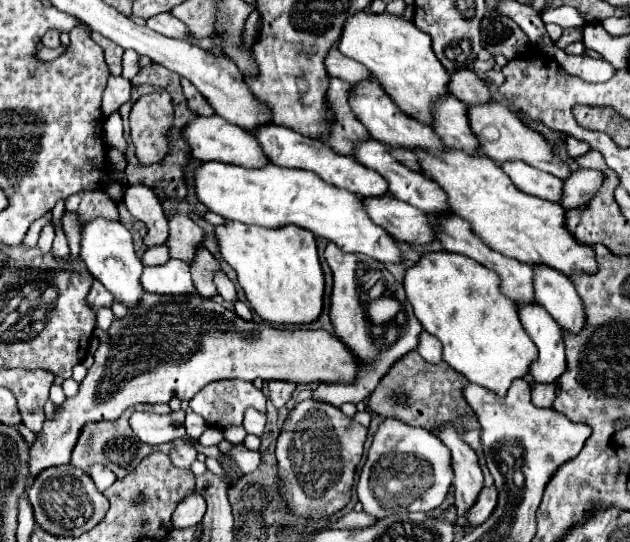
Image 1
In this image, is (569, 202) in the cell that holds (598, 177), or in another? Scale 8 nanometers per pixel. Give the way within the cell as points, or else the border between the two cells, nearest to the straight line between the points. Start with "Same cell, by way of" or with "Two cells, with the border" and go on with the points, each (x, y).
Same cell, by way of (580, 184)

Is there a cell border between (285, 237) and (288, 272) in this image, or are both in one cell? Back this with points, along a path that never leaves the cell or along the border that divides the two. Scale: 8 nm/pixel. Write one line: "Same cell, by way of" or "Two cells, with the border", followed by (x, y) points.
Same cell, by way of (282, 271)

